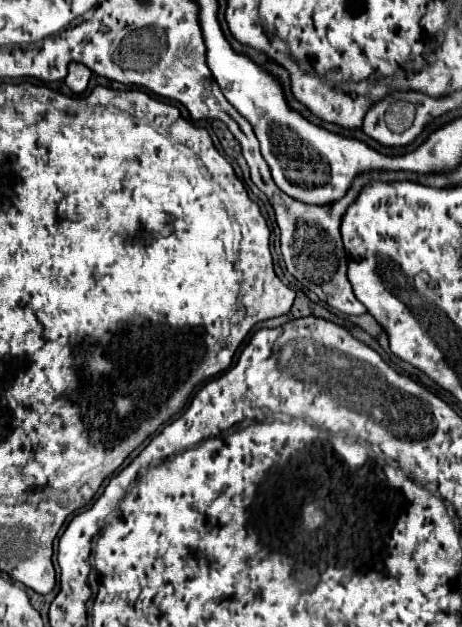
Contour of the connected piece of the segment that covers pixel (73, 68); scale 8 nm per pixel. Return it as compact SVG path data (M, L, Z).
M70 63L68 65L68 75L66 75L66 85L72 89L75 95L82 95L88 87L92 71L82 65L82 63Z

